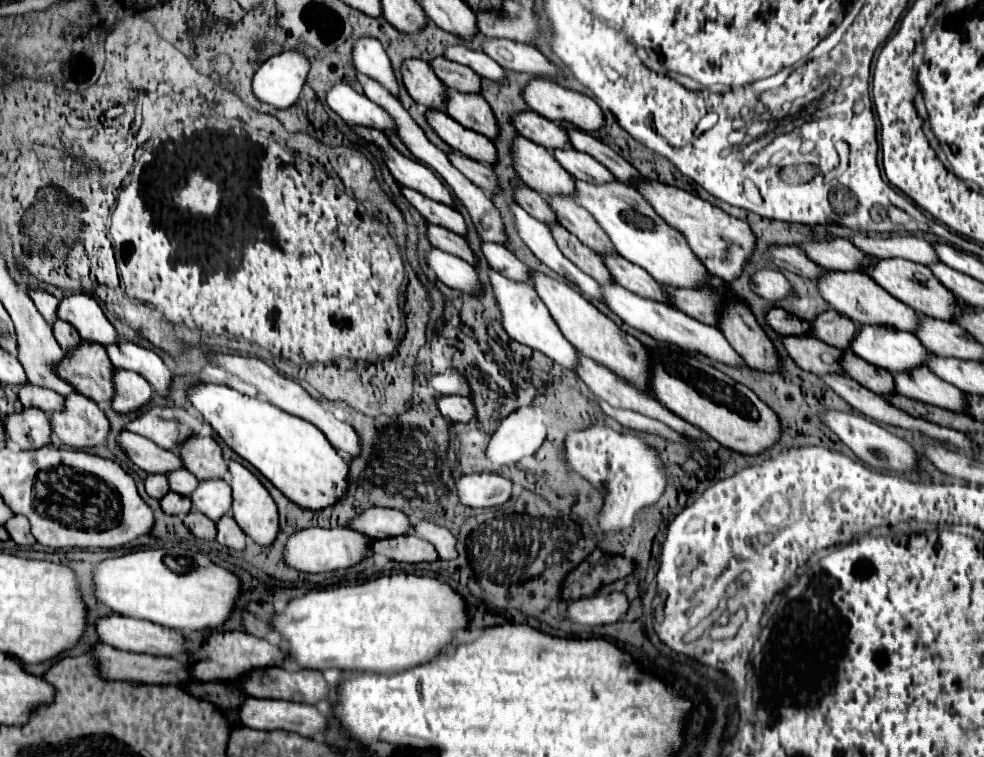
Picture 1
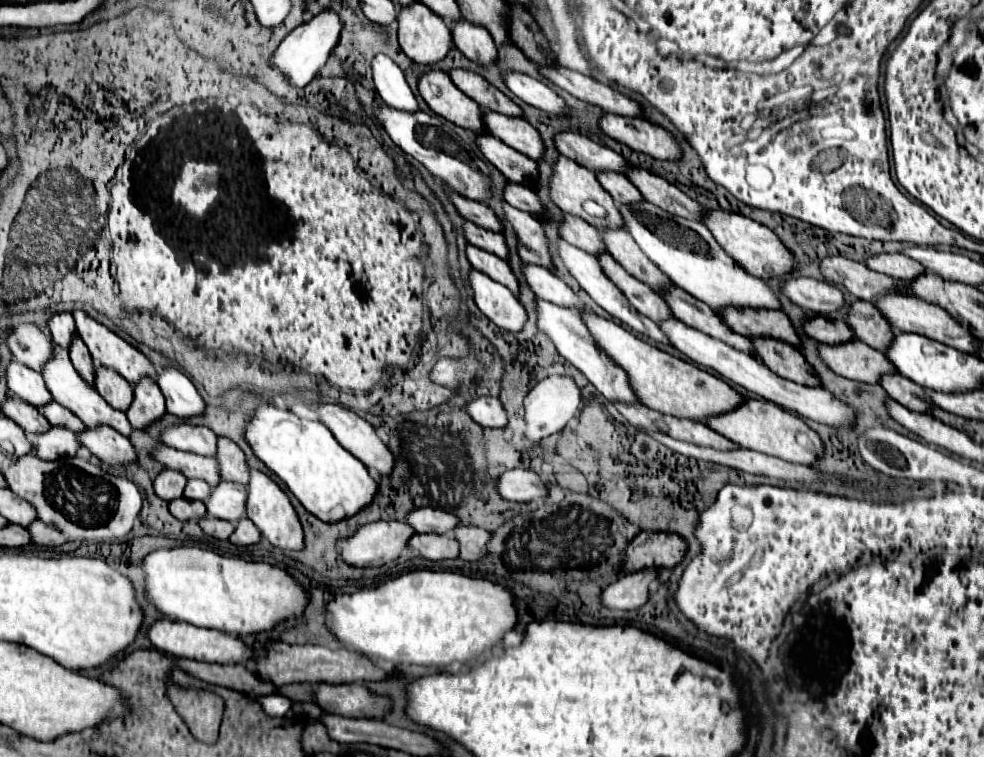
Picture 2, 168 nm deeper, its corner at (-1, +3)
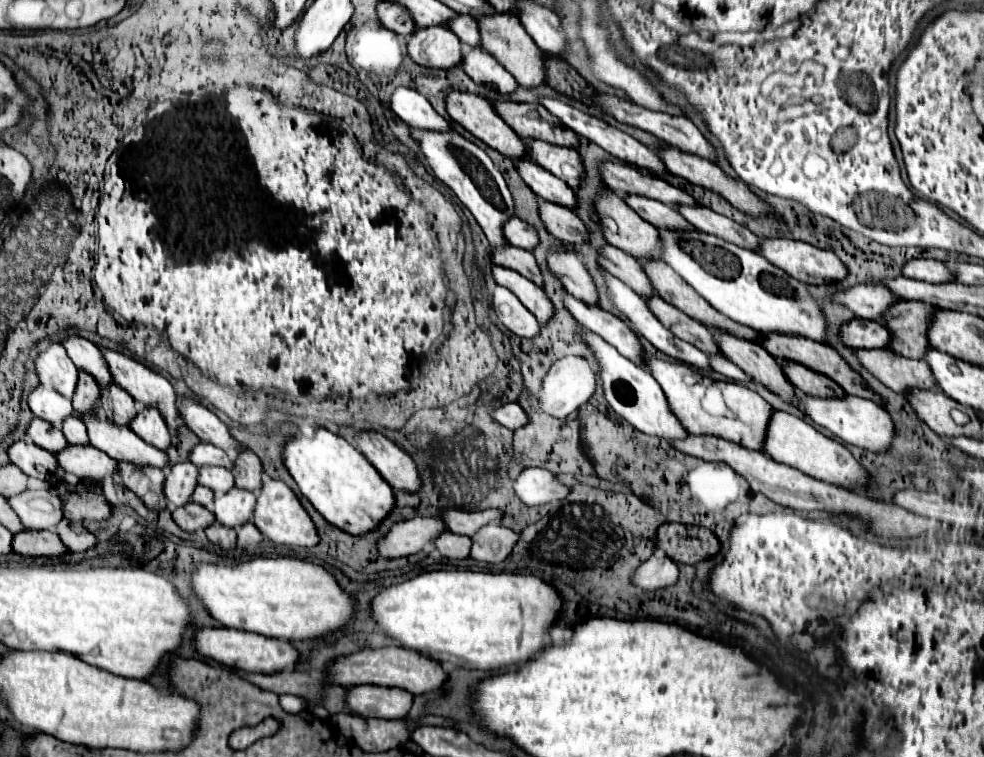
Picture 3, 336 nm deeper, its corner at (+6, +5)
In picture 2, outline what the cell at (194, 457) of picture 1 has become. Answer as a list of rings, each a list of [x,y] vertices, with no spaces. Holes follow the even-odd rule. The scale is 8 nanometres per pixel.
[[[224,437],[218,439],[218,463],[224,481],[234,481],[240,485],[246,485],[246,481],[250,481],[246,455],[234,441]]]

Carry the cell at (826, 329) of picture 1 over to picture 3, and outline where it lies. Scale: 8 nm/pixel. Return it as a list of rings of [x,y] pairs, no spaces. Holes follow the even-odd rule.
[[[915,301],[893,303],[879,323],[889,329],[889,349],[907,359],[923,359],[923,351],[929,347],[927,337],[923,335],[923,319],[927,311],[933,311],[931,305]]]

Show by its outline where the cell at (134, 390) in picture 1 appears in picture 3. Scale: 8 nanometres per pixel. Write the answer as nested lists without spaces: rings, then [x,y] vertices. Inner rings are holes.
[[[155,405],[151,407],[141,407],[141,411],[135,415],[135,419],[131,419],[129,427],[147,443],[151,443],[157,449],[167,449],[169,447],[169,427],[163,419],[163,415],[159,413],[159,409]]]

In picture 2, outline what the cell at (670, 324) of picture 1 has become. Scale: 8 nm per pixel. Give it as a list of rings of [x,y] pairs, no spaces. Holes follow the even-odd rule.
[[[678,319],[662,321],[658,325],[670,337],[672,345],[678,351],[682,351],[686,357],[690,357],[694,363],[718,371],[726,379],[730,379],[730,381],[742,385],[744,389],[764,397],[766,401],[772,401],[772,403],[784,407],[792,413],[798,413],[804,419],[812,419],[816,423],[824,423],[824,425],[830,425],[830,427],[848,429],[848,427],[854,427],[856,421],[858,421],[858,417],[854,417],[854,409],[844,405],[844,401],[840,401],[838,397],[834,397],[830,391],[826,391],[822,387],[806,387],[806,385],[798,385],[798,383],[792,383],[788,379],[782,379],[776,373],[772,373],[770,369],[766,369],[766,365],[762,365],[756,357],[752,357],[748,353],[740,353],[736,349],[730,349],[726,343],[722,343],[718,339],[712,339],[706,333],[698,331],[698,329],[682,325],[682,321],[678,321]]]

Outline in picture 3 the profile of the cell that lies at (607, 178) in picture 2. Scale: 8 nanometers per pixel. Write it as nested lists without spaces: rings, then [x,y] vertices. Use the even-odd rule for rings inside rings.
[[[623,195],[623,201],[645,221],[653,223],[655,227],[691,227],[681,215],[675,215],[675,209],[661,203],[661,201],[655,201],[655,199],[649,199],[649,197],[643,197],[643,195]]]

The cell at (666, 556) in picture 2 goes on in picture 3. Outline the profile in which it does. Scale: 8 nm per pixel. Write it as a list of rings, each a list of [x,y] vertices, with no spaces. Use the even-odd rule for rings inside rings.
[[[665,523],[655,533],[655,549],[661,549],[675,563],[695,565],[719,551],[719,541],[705,527]]]

